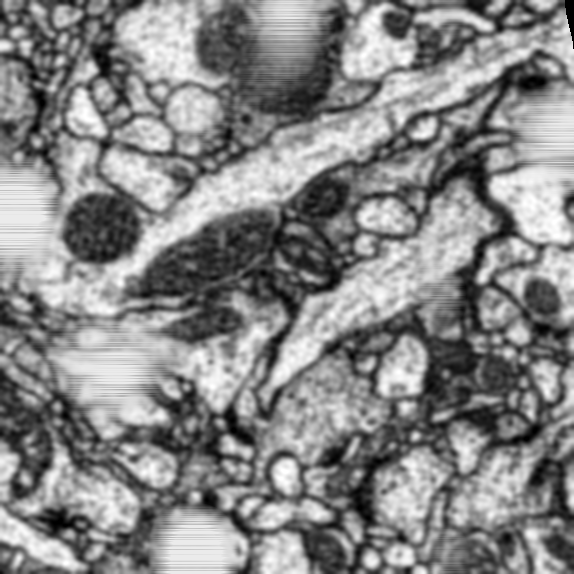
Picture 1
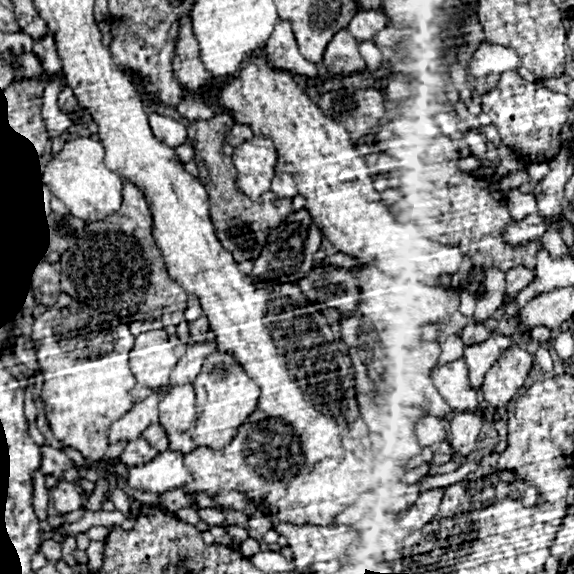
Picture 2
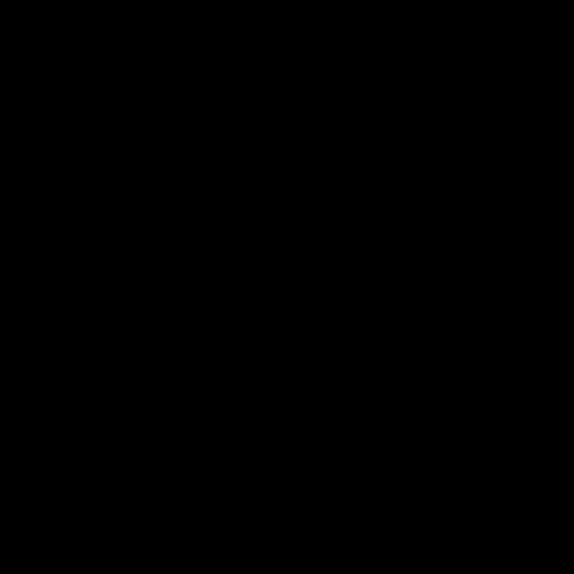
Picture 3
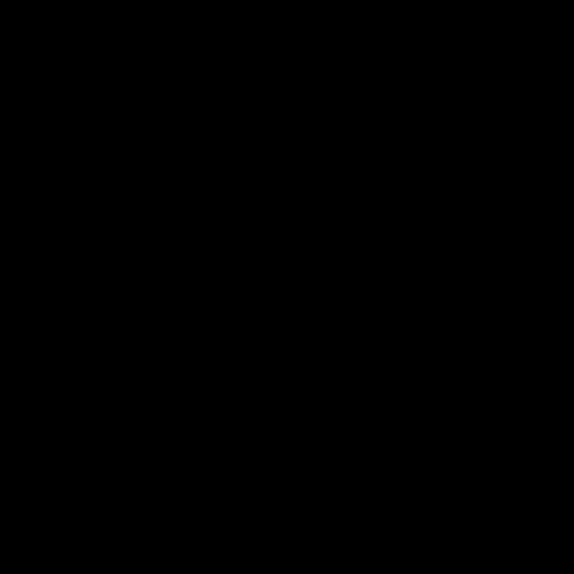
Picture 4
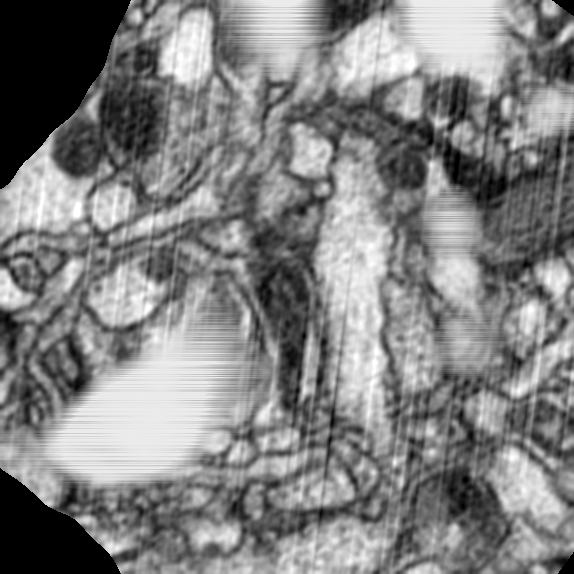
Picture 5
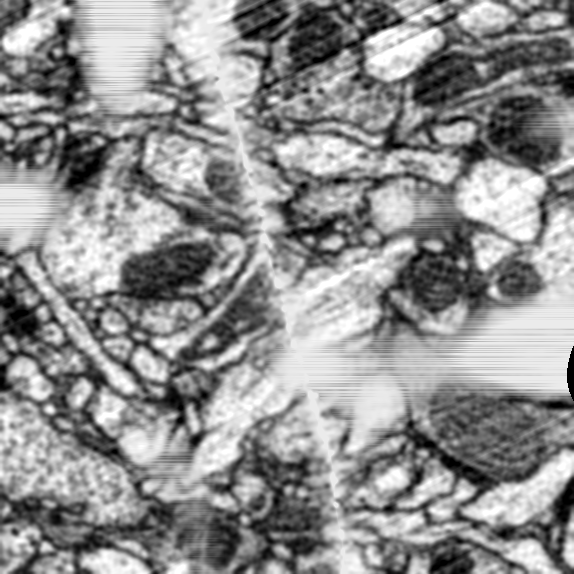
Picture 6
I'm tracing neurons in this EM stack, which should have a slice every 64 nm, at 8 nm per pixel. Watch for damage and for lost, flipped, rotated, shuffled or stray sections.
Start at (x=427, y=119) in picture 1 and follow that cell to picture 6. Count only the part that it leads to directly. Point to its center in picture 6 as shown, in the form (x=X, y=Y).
(x=460, y=133)

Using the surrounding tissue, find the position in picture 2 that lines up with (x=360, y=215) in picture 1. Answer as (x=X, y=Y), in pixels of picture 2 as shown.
(x=251, y=191)

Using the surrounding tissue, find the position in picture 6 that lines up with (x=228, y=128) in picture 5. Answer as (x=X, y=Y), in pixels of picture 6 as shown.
(x=367, y=125)

